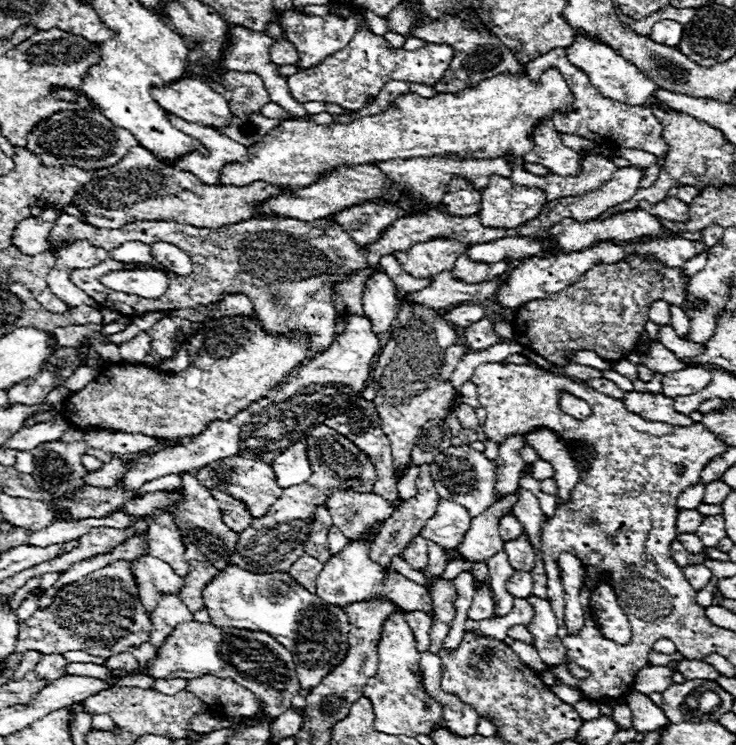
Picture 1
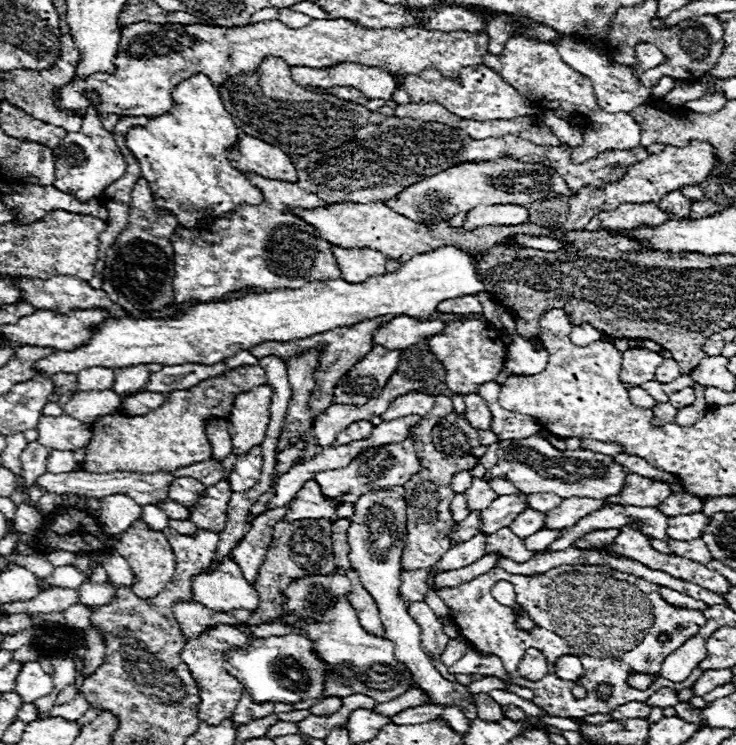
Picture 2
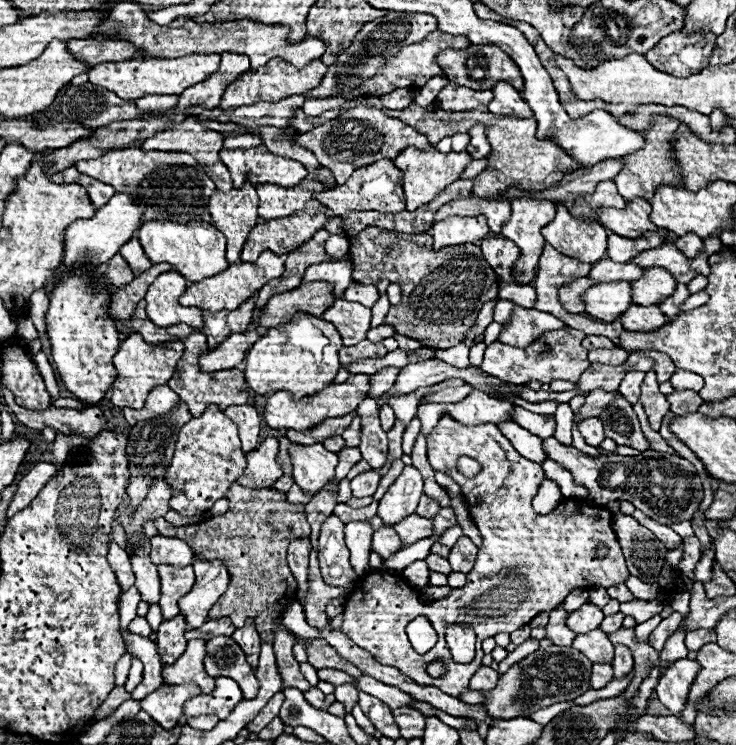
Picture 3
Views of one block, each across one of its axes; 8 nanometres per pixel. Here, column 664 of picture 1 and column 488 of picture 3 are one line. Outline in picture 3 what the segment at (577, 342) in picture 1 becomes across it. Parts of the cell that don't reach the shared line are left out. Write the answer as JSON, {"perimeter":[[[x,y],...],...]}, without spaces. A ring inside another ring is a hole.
{"perimeter":[[[368,226],[366,230],[362,230],[358,236],[350,240],[350,258],[354,264],[352,277],[355,282],[363,285],[377,285],[380,280],[387,279],[390,282],[398,282],[402,286],[402,304],[390,308],[384,322],[394,324],[398,334],[420,340],[420,344],[426,348],[446,350],[462,342],[464,334],[476,324],[476,316],[482,304],[498,298],[498,278],[494,270],[488,266],[488,262],[484,262],[480,248],[474,244],[450,246],[436,252],[432,248],[432,236],[426,232],[400,234],[400,232]]]}

